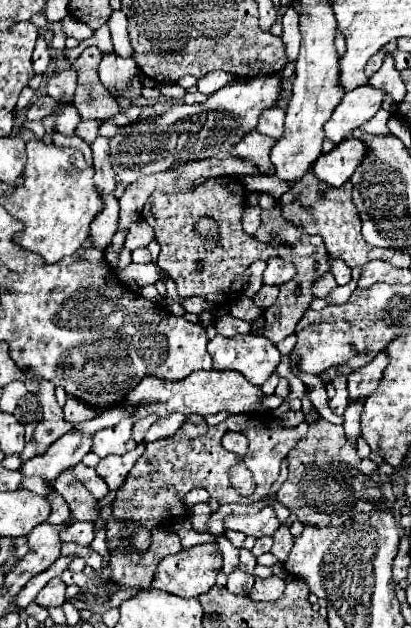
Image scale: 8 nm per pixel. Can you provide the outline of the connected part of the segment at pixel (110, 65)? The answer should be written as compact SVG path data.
M104 54L104 60L100 62L100 80L110 92L122 92L126 90L134 76L140 74L134 58L120 58L116 54Z

